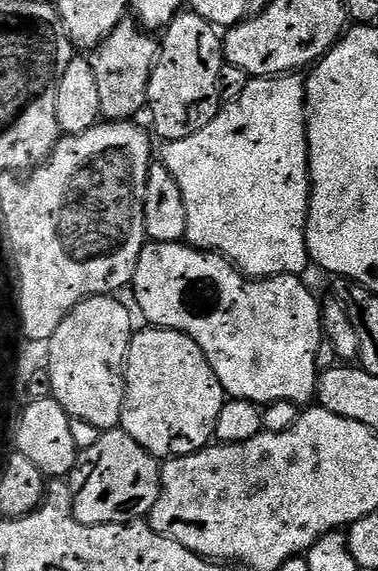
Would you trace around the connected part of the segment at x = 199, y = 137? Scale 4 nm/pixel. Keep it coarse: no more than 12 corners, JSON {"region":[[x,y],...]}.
{"region":[[250,78],[159,159],[188,246],[304,276],[305,79]]}

